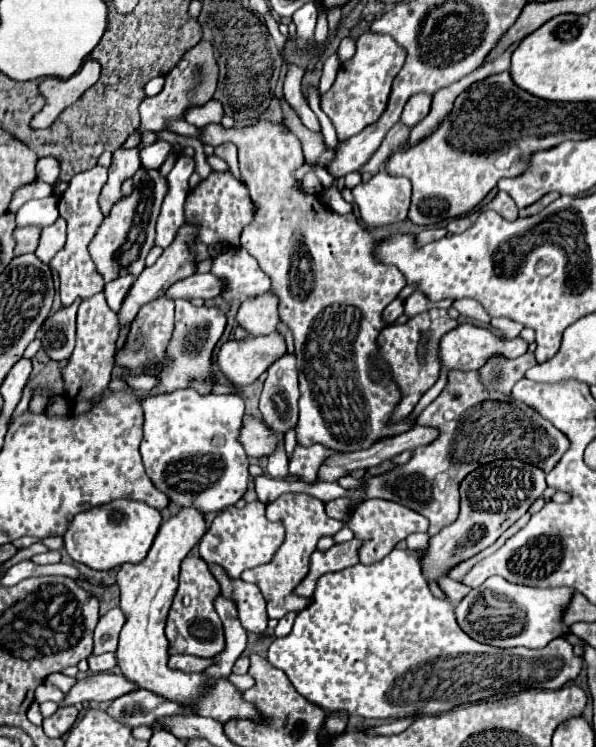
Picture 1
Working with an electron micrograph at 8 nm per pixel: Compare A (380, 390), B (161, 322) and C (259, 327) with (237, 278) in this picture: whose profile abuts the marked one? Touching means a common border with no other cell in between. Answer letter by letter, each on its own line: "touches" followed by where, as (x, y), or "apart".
A: touches (258, 264)
B: apart
C: touches (255, 295)

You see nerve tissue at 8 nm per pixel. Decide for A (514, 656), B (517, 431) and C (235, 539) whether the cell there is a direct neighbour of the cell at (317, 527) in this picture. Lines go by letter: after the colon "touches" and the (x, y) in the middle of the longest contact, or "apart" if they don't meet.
A: touches (306, 606)
B: touches (332, 517)
C: touches (279, 545)

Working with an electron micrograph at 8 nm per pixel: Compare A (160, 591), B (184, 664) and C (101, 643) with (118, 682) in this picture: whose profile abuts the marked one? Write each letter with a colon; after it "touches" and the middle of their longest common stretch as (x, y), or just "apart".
A: touches (130, 680)
B: apart
C: apart

